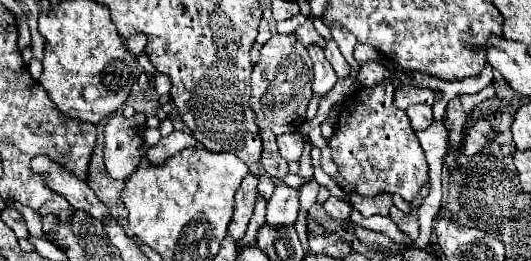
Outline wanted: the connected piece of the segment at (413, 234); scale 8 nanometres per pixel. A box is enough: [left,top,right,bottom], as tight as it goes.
[391,206,420,241]

